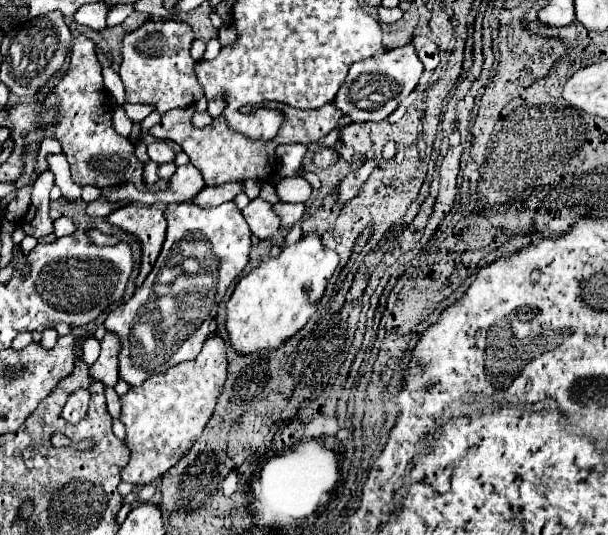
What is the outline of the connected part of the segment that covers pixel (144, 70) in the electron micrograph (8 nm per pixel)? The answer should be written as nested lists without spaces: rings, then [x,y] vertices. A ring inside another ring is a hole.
[[[149,20],[137,30],[125,34],[125,38],[121,40],[123,62],[119,76],[125,84],[127,102],[149,104],[159,114],[199,102],[203,98],[203,90],[193,72],[195,60],[189,56],[193,38],[195,34],[189,24],[175,20]]]

